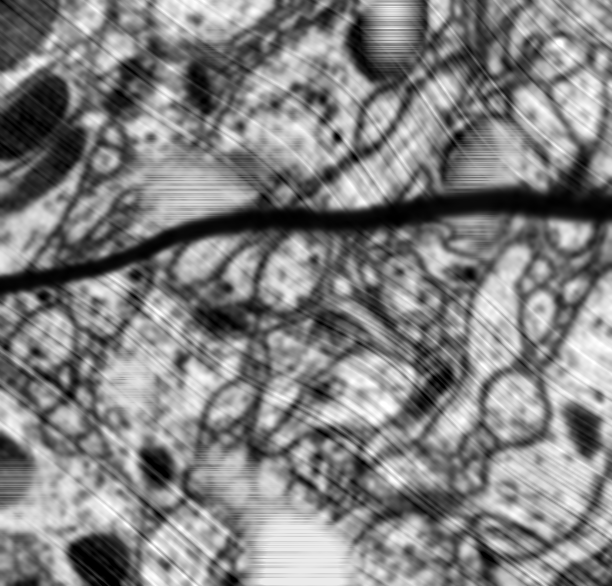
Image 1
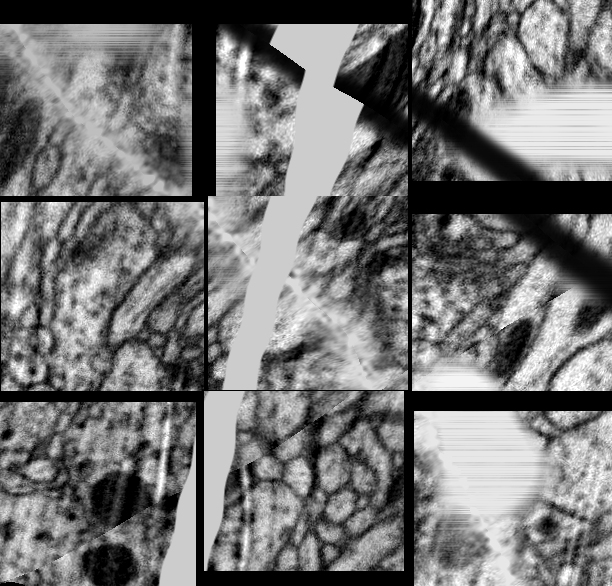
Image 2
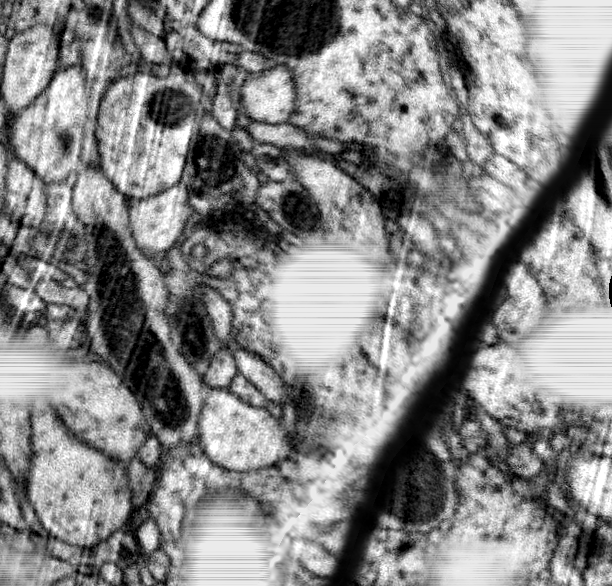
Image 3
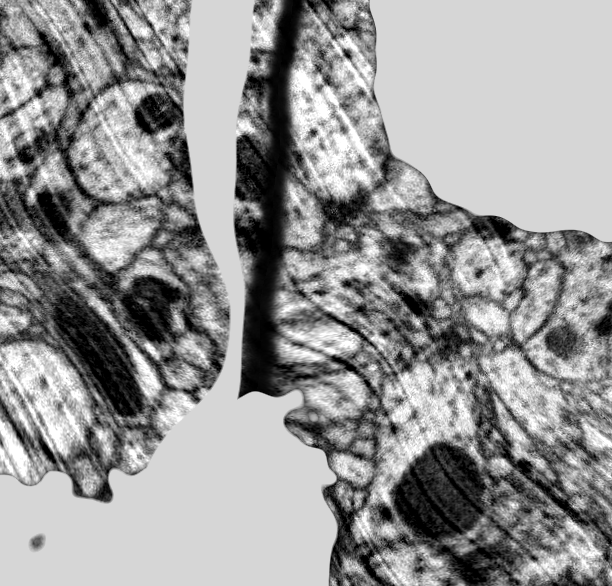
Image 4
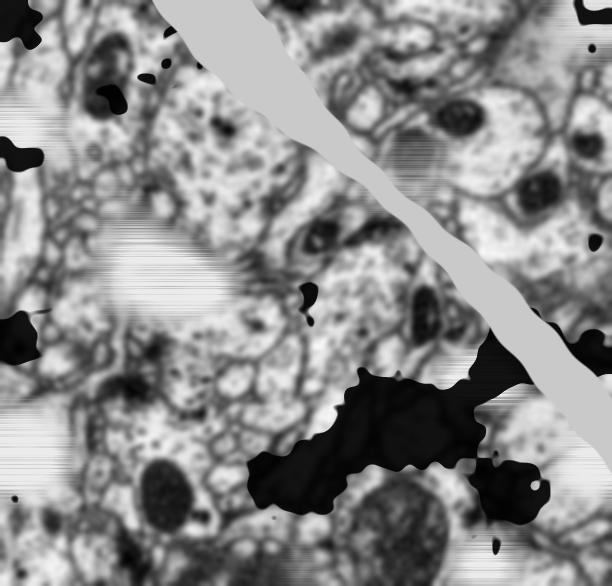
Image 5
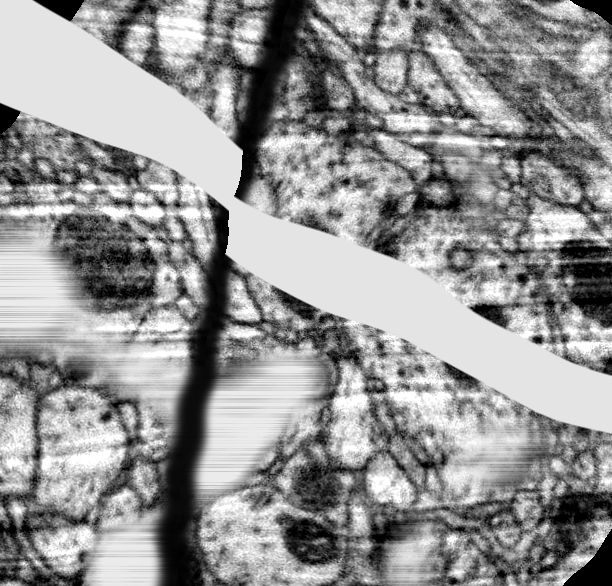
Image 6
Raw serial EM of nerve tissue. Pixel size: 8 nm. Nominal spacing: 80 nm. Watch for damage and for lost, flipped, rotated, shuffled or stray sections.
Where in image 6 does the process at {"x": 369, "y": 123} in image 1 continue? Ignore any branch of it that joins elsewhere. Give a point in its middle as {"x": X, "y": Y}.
{"x": 388, "y": 489}

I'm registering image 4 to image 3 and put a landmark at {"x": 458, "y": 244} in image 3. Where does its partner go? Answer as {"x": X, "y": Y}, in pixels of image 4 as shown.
{"x": 402, "y": 236}

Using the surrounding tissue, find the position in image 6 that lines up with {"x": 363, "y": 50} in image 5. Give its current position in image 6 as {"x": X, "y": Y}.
{"x": 448, "y": 518}

